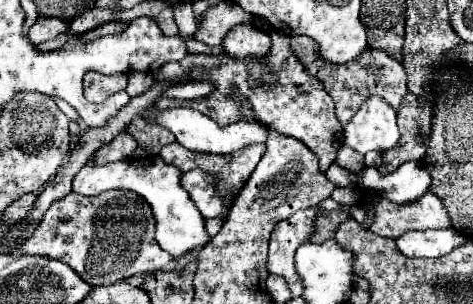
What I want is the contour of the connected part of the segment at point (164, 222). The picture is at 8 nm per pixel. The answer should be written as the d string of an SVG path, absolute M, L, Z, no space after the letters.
M160 155L108 163L104 167L92 165L88 161L76 173L76 177L72 181L72 191L80 193L80 195L98 195L106 189L126 189L126 191L134 191L134 193L142 195L148 201L148 205L152 207L152 213L156 219L156 241L172 257L180 257L180 255L188 253L190 249L202 247L210 241L210 237L204 229L204 217L196 209L188 191L180 185L180 179L182 179L182 171L174 165L164 163Z

